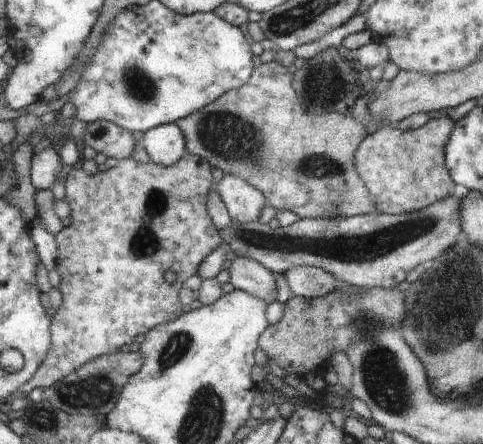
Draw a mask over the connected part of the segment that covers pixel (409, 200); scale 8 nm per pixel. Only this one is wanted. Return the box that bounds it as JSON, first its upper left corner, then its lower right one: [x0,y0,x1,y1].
[355,116,456,215]

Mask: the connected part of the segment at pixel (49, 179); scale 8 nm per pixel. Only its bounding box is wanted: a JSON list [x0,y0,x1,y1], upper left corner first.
[33,148,67,190]

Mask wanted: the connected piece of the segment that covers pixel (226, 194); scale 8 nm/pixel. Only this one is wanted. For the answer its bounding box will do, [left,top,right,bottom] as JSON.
[220,175,266,223]

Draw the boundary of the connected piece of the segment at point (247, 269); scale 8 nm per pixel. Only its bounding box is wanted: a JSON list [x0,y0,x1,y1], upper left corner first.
[228,257,277,301]

